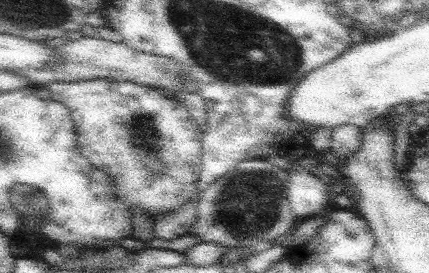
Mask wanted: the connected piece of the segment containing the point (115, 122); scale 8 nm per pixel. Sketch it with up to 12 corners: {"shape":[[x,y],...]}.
{"shape":[[113,79],[51,83],[81,153],[154,219],[199,201],[183,103]]}

